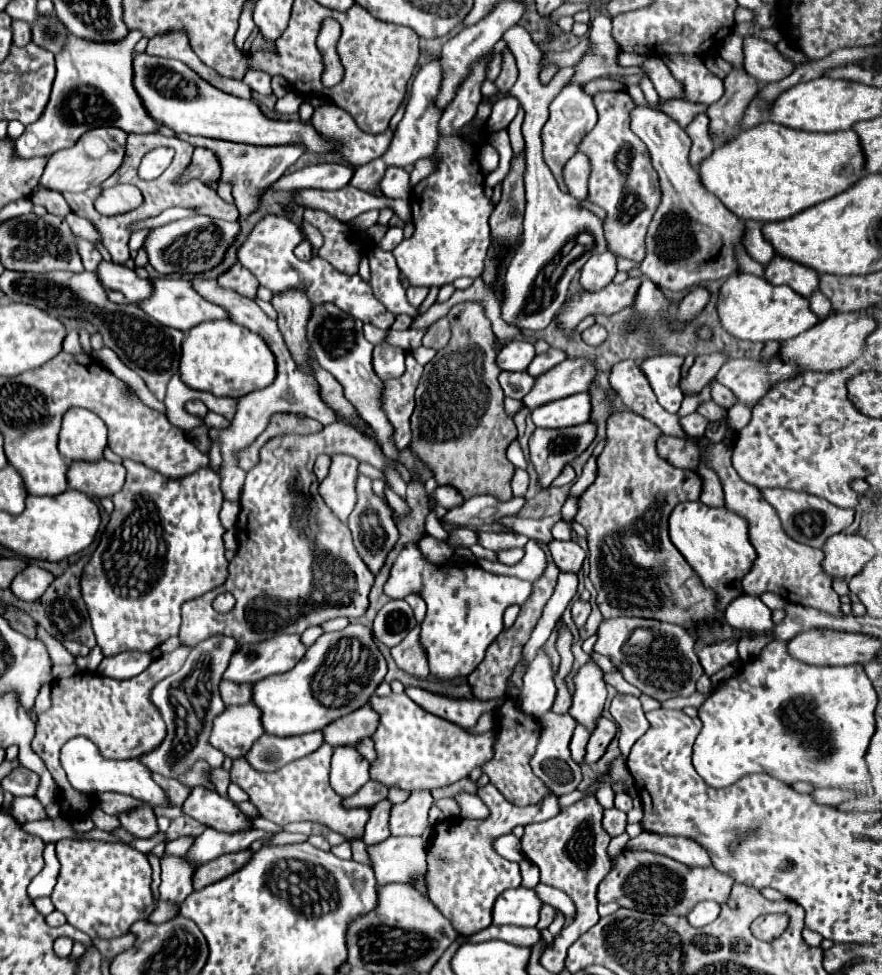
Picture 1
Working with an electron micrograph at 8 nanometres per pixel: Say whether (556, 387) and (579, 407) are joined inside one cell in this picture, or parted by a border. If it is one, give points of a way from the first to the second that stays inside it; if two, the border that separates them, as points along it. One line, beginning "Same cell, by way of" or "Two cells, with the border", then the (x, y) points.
Two cells, with the border (531, 411), (541, 407), (541, 405), (552, 403), (557, 399), (564, 399), (569, 397), (569, 395), (588, 392)

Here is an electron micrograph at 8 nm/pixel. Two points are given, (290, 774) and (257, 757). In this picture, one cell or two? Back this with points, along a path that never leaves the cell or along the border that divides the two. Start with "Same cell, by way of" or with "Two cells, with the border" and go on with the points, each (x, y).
Two cells, with the border (245, 758), (249, 765), (252, 765), (257, 771), (272, 773), (297, 759), (310, 755), (313, 751), (317, 751), (324, 742)

